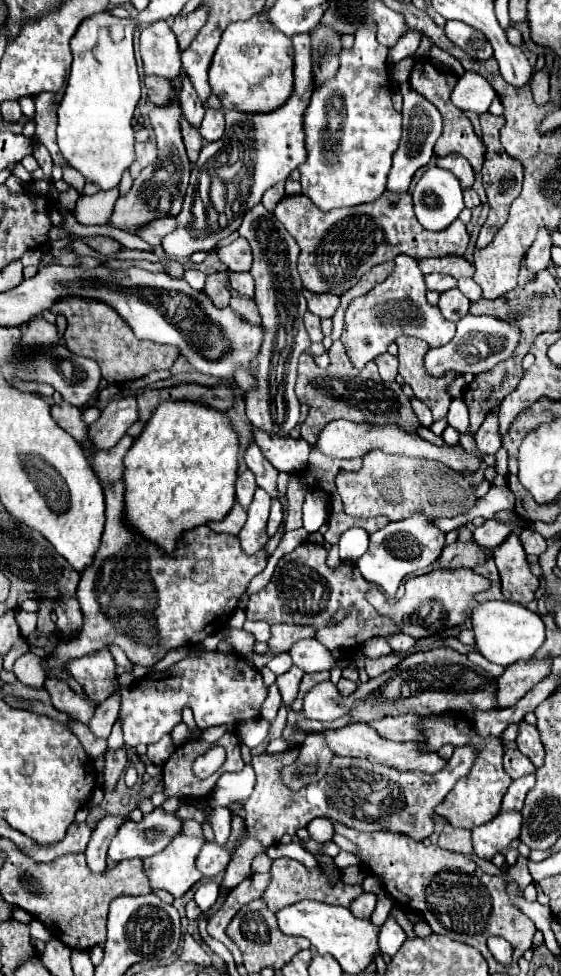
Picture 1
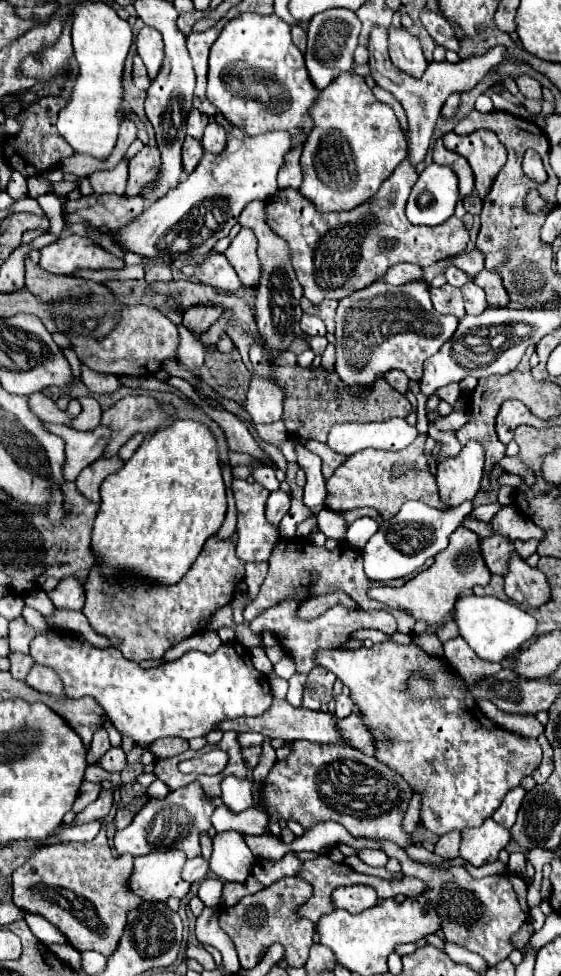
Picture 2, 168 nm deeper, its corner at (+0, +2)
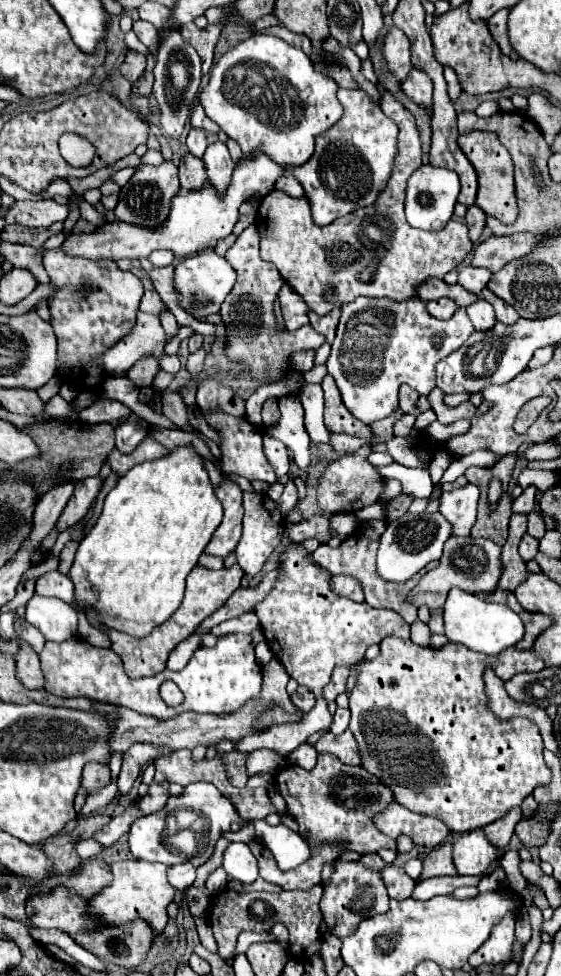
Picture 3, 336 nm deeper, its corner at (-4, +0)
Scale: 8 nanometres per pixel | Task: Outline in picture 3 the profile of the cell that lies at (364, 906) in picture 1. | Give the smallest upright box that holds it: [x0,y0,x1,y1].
[321,860,389,938]

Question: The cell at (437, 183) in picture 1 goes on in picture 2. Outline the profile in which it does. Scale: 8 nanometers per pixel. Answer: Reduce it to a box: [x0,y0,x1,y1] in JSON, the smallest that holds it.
[405,164,459,226]

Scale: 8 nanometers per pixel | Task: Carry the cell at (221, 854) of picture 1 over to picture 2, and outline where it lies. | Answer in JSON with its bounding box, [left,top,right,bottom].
[181,856,209,884]

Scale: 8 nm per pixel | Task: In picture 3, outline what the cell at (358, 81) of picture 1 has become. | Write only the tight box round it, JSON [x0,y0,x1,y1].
[293,88,399,226]

